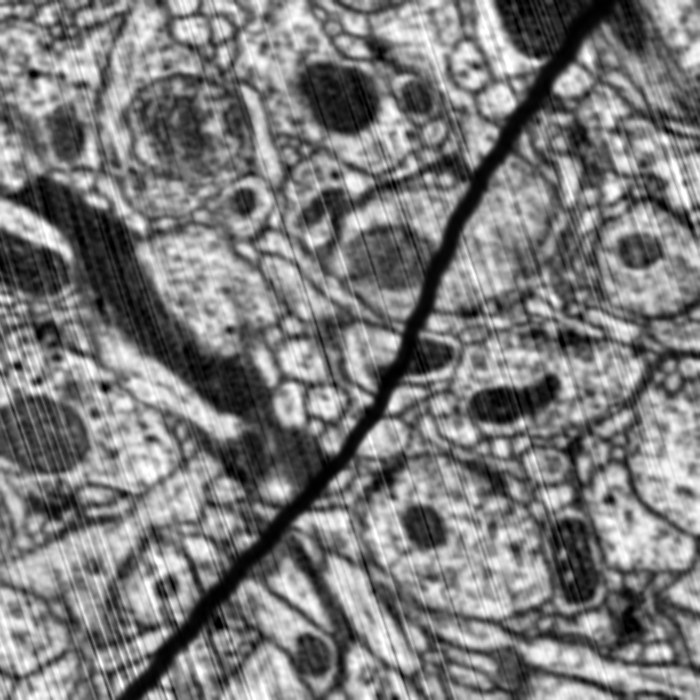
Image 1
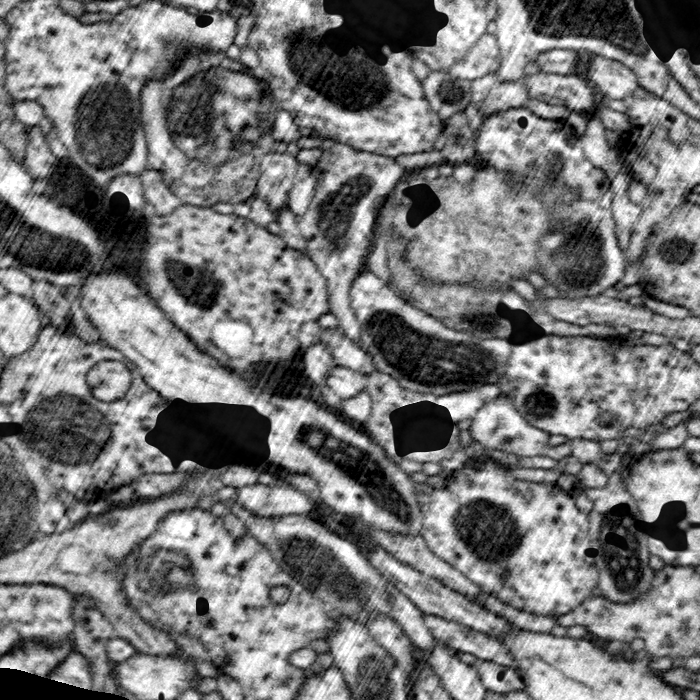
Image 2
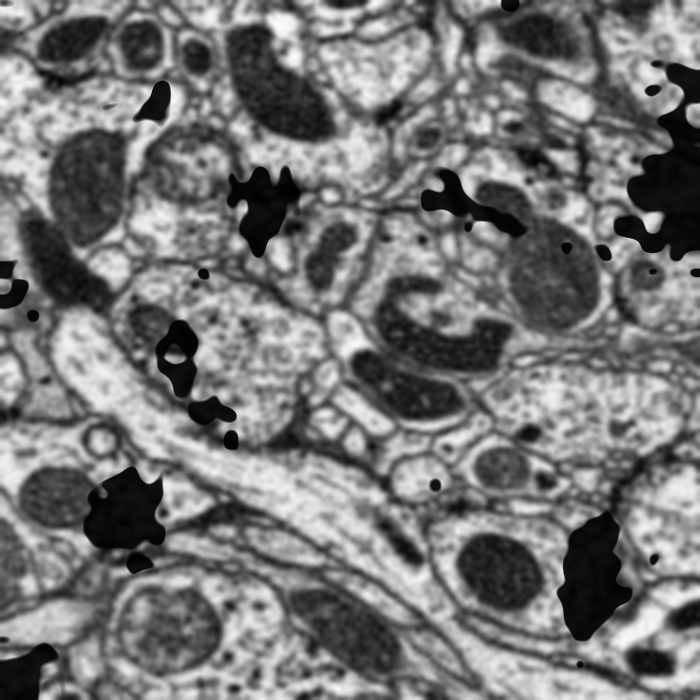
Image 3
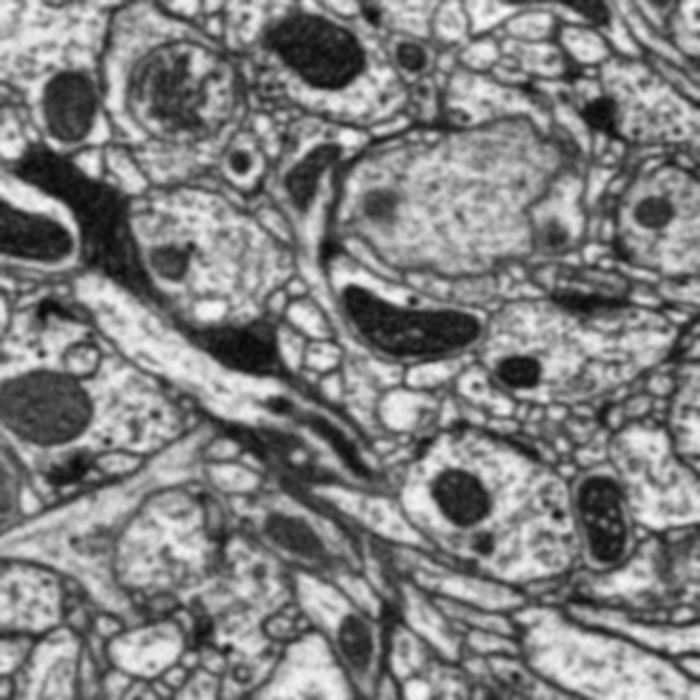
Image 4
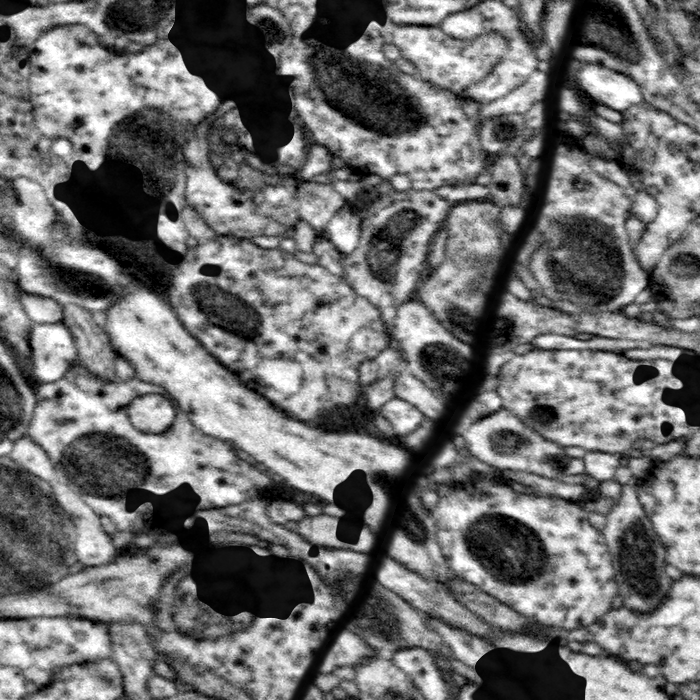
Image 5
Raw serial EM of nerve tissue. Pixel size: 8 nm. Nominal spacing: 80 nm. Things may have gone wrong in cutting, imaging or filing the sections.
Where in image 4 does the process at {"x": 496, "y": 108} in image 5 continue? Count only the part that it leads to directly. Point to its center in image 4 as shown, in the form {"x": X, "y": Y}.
{"x": 451, "y": 23}

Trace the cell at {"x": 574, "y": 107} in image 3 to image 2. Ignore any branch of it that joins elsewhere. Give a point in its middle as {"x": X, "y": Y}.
{"x": 618, "y": 81}

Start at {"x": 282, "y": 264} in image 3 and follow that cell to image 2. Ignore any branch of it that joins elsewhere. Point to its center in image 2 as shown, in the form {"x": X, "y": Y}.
{"x": 303, "y": 190}

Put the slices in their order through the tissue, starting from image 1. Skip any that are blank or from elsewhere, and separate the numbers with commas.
1, 4, 2, 5, 3

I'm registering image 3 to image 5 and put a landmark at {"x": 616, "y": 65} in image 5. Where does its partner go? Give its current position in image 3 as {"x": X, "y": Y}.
{"x": 580, "y": 77}

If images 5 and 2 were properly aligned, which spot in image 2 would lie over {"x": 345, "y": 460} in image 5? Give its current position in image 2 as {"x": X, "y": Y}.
{"x": 287, "y": 426}

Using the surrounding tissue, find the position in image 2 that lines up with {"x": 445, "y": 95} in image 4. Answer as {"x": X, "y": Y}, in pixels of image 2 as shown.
{"x": 478, "y": 125}

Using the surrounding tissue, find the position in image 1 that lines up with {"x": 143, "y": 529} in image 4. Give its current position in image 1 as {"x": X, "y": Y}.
{"x": 138, "y": 571}

